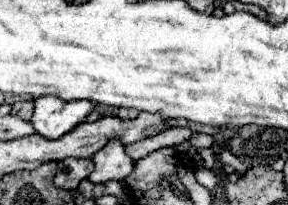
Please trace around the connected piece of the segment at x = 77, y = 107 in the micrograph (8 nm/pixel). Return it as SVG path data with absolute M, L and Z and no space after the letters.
M38 97L34 101L34 115L32 115L32 125L38 135L46 139L60 139L68 131L72 131L76 125L86 121L86 115L94 109L94 103L90 101L64 101L60 97Z

